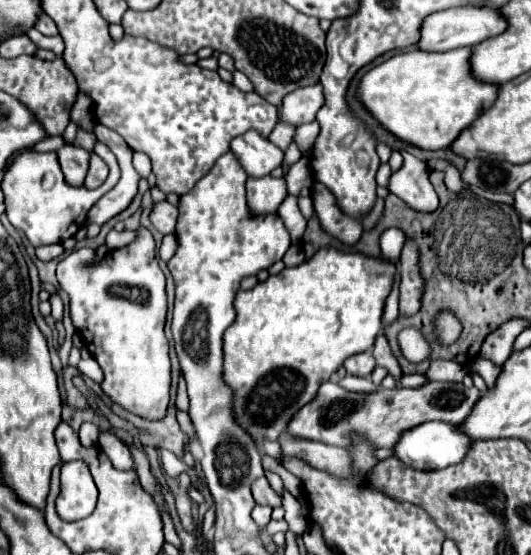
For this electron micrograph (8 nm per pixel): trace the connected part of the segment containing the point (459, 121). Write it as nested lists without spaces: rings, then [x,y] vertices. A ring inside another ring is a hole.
[[[469,48],[449,52],[409,50],[407,54],[397,54],[361,78],[357,98],[395,138],[421,150],[447,148],[497,96],[497,86],[471,76],[469,56]]]

